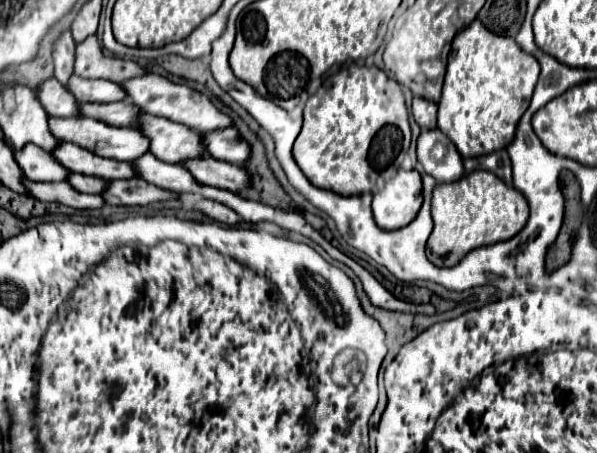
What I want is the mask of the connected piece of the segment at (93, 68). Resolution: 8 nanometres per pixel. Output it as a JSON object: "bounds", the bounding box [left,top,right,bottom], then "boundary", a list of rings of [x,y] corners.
{"bounds":[75,36,147,82],"boundary":[[[89,36],[85,42],[77,44],[75,74],[81,78],[105,78],[111,82],[125,82],[127,78],[147,74],[147,70],[133,60],[105,56],[97,36]]]}

